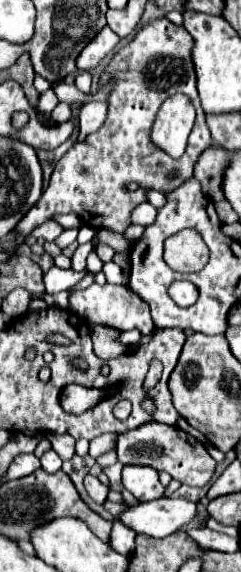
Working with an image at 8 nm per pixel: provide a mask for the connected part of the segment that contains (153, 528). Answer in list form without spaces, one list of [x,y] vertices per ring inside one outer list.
[[[162,498],[126,508],[120,514],[120,522],[128,528],[134,528],[138,534],[164,538],[190,524],[196,516],[198,508],[194,502],[184,498]]]

